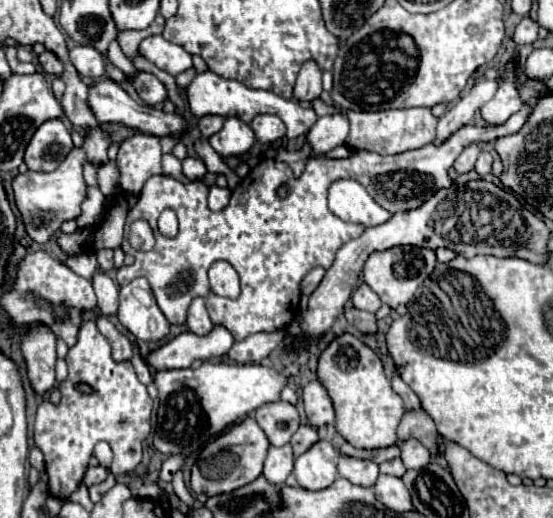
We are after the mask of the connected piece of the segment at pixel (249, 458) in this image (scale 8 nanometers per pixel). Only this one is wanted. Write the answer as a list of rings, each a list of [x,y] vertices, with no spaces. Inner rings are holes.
[[[253,417],[243,419],[241,423],[233,425],[227,433],[223,433],[219,439],[211,441],[197,457],[195,465],[191,467],[191,491],[193,493],[205,493],[207,497],[231,493],[251,481],[255,481],[261,475],[263,459],[267,455],[269,441],[259,427],[259,423]]]

